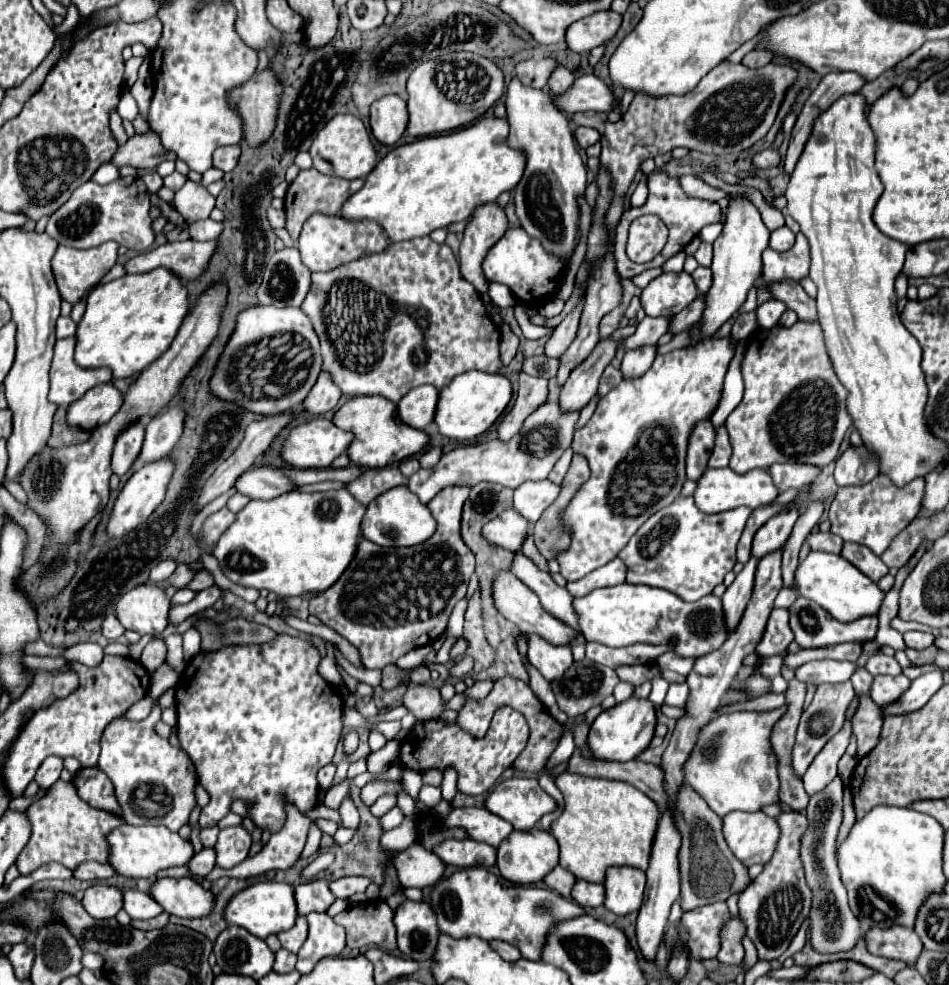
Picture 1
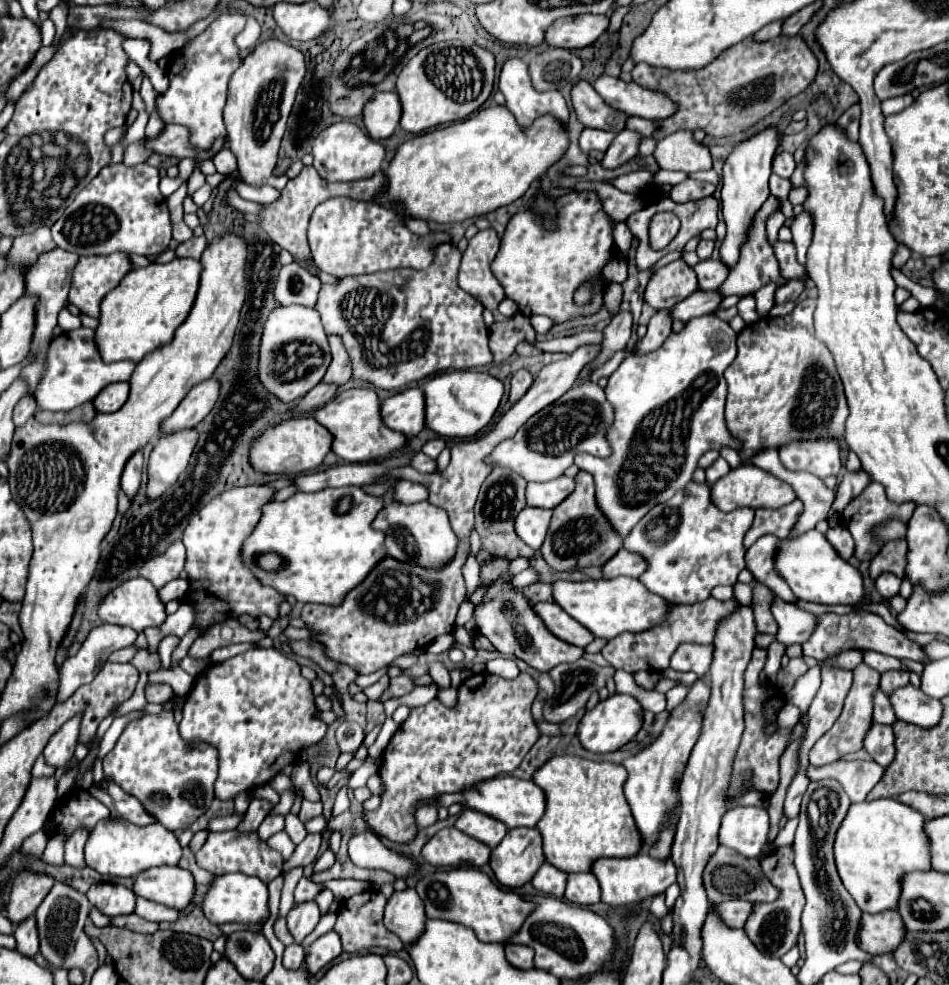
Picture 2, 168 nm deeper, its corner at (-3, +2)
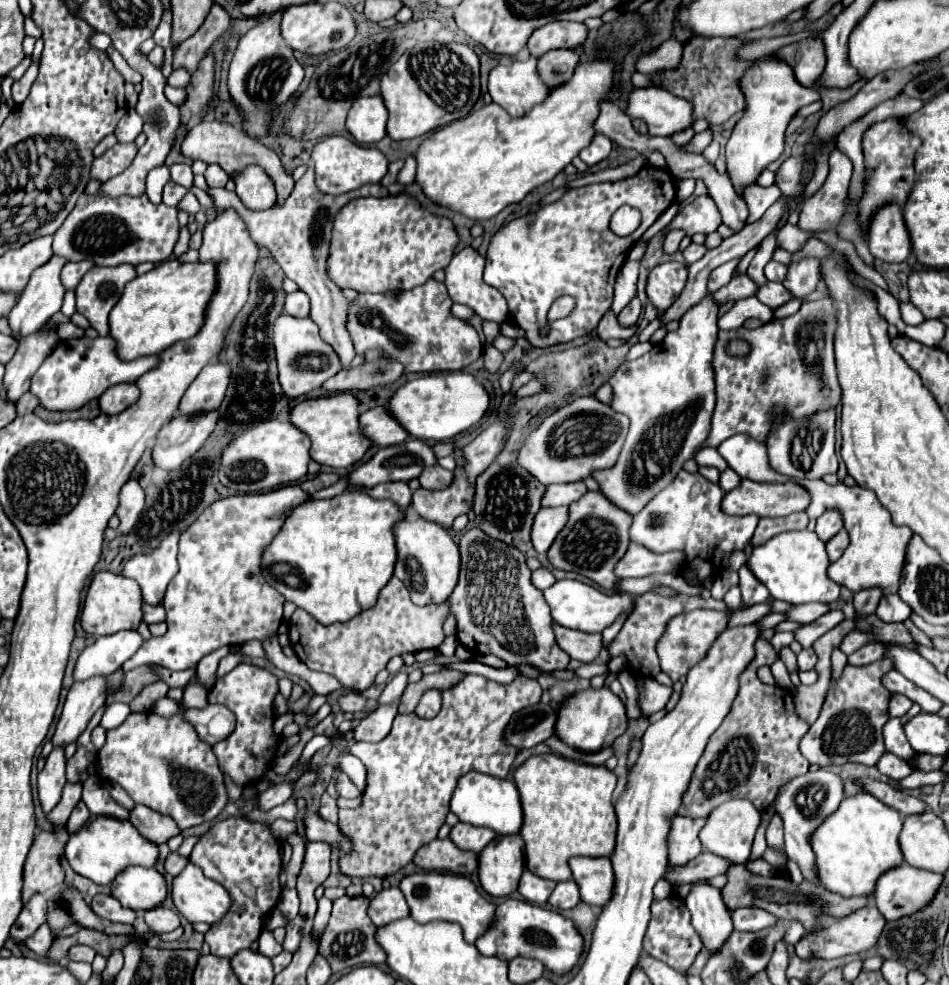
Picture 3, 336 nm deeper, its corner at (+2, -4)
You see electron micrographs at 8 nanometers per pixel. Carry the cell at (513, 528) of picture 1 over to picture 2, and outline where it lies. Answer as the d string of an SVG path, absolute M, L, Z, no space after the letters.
M525 507L517 519L515 519L515 533L531 547L541 549L541 543L545 539L545 531L549 529L551 509L539 509L539 507Z

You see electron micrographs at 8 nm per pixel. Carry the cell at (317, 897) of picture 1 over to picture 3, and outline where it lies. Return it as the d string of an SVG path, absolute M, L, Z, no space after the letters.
M282 889L280 901L276 905L288 919L294 919L300 907L300 899L298 899L298 891L296 889Z

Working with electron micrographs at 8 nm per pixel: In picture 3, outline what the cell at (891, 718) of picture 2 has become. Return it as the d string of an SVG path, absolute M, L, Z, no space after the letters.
M898 717L890 719L886 725L884 725L884 743L886 743L886 749L894 755L898 755L900 759L904 761L910 761L912 755L914 755L914 749L910 747L906 735L904 735L904 729L902 729L902 723Z

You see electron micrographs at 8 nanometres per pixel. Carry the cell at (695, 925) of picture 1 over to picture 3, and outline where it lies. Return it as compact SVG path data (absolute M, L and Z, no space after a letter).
M746 907L746 909L734 909L730 911L732 923L736 931L760 931L768 925L776 923L776 917L772 913L758 909L758 907Z

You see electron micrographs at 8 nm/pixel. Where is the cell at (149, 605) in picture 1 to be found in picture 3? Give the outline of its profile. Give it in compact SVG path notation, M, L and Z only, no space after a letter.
M100 571L94 575L94 579L88 587L80 621L82 621L84 631L94 637L112 635L122 629L138 629L138 625L142 623L142 617L144 617L142 605L144 605L144 599L142 599L142 591L136 581L122 577L122 575L108 573L108 571Z

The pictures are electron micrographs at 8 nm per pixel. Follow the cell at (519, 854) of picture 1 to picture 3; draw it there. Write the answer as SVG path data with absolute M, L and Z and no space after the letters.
M498 835L478 855L478 877L486 893L508 897L518 889L526 869L524 839L520 835Z

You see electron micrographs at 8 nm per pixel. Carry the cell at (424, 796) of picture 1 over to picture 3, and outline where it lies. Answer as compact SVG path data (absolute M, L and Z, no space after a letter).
M476 771L460 777L458 787L450 801L450 811L458 815L460 821L470 825L484 825L488 829L494 829L498 835L516 835L520 833L524 823L524 811L516 785L508 779L498 779Z

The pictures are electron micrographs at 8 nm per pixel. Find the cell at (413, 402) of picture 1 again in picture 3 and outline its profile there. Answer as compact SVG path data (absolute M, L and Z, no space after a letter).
M386 405L368 409L360 415L360 427L366 437L370 437L378 447L390 447L404 443L410 435L388 411Z

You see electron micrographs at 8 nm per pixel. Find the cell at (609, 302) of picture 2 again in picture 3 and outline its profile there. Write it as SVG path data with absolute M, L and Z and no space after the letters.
M610 311L610 315L608 312L600 319L596 333L600 335L602 341L608 341L608 339L630 339L636 333L636 325L634 327L618 325L616 315Z

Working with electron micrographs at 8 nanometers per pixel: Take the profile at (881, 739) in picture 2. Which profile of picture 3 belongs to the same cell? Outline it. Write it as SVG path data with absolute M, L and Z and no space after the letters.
M882 753L884 757L880 757L878 759L878 763L876 763L876 769L880 771L880 773L884 773L886 777L890 777L890 779L902 779L902 777L906 777L906 775L910 775L912 773L912 769L906 765L906 761L898 761L898 757L894 755L894 753Z

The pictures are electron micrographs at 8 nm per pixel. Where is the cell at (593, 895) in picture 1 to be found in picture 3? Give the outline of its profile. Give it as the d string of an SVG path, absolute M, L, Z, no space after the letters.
M574 879L570 881L560 881L554 889L554 893L548 899L548 905L554 909L572 909L580 903L580 887L576 885Z

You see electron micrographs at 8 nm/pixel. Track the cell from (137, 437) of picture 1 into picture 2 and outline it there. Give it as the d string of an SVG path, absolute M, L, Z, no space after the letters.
M137 451L125 465L123 477L121 477L121 489L129 497L129 501L135 499L139 487L141 487L141 477L143 477L143 453Z

